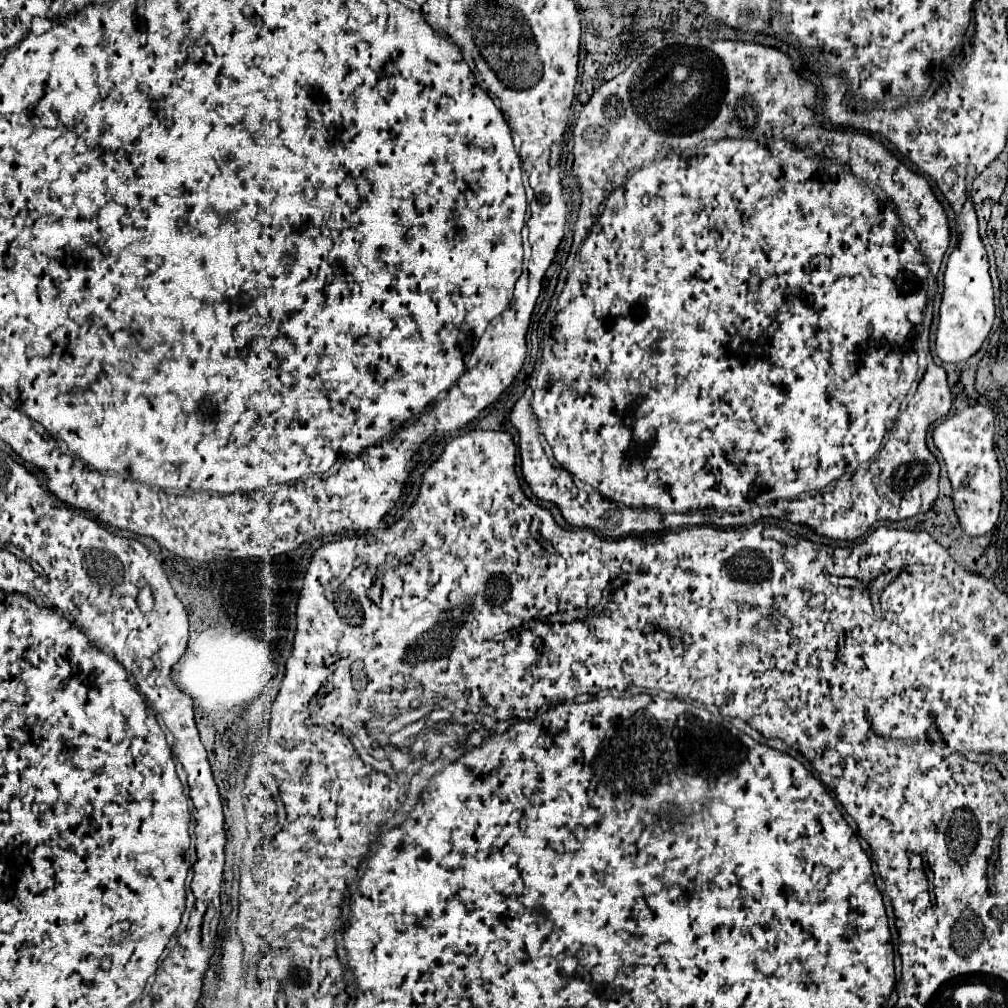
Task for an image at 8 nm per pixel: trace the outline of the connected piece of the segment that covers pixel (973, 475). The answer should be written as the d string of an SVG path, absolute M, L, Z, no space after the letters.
M969 405L953 417L945 417L933 431L935 447L939 449L949 481L953 485L953 509L961 529L969 537L985 535L999 519L1003 499L1001 469L993 445L993 411L987 405Z

